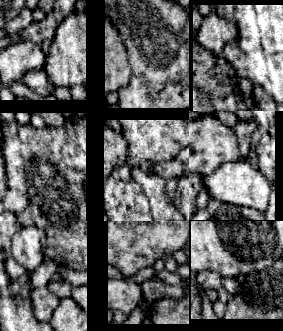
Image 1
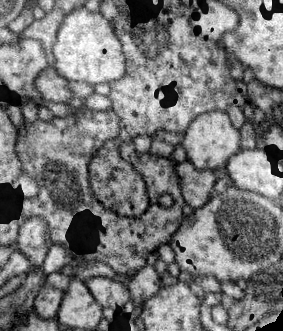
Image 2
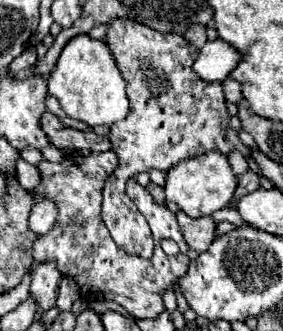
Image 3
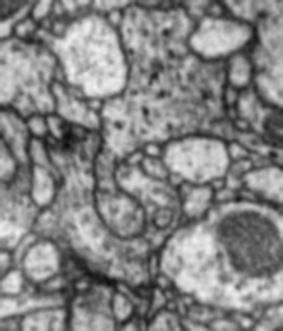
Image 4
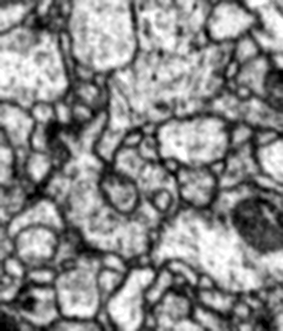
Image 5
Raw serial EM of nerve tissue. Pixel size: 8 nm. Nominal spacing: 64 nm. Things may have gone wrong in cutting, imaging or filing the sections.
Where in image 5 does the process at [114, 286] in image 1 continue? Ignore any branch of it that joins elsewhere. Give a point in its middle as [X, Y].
[111, 280]

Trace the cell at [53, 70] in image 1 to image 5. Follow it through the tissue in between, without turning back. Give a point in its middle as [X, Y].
[101, 21]

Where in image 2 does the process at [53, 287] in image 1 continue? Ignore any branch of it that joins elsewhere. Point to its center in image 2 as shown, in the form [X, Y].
[60, 281]

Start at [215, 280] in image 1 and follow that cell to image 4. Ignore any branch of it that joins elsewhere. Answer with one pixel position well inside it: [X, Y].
[198, 313]

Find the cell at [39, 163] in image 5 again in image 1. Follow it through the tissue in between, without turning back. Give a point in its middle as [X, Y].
[14, 201]

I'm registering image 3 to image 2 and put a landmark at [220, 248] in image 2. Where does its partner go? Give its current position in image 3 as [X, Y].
[226, 285]

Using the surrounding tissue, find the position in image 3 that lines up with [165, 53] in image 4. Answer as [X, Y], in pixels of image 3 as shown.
[172, 76]

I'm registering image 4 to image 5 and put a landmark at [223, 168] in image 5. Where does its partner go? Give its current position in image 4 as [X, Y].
[223, 187]

